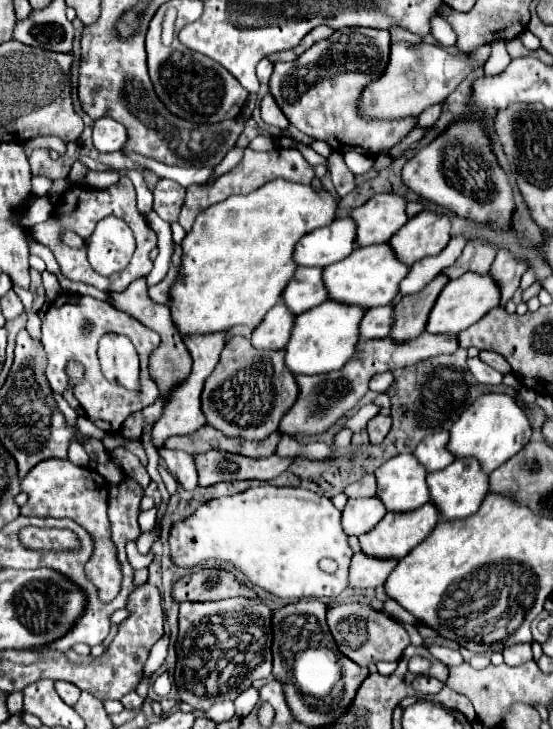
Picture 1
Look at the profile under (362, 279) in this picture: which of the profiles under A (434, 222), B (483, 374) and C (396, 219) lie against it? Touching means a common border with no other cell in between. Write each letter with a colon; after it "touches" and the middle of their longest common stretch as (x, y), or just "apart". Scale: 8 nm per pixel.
A: touches (396, 257)
B: apart
C: touches (371, 245)

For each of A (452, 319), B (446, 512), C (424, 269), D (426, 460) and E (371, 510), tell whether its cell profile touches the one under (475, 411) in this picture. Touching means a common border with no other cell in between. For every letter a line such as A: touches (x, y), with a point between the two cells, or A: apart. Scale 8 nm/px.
A: apart
B: touches (476, 460)
C: apart
D: touches (447, 448)
E: apart

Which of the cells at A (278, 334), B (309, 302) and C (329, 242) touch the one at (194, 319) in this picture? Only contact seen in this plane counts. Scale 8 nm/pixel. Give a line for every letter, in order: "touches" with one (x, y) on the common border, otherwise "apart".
A: touches (265, 314)
B: touches (287, 283)
C: touches (302, 237)

